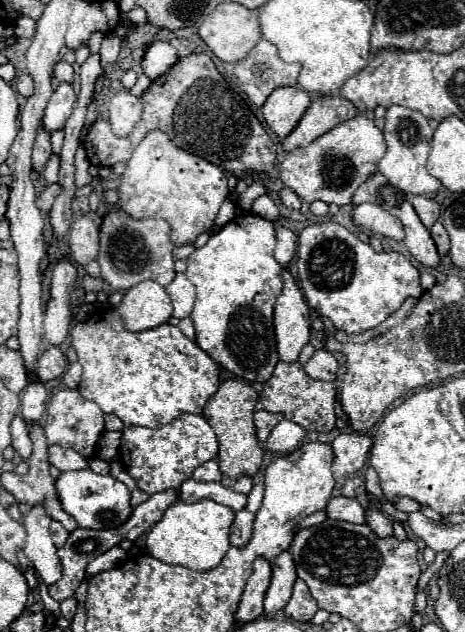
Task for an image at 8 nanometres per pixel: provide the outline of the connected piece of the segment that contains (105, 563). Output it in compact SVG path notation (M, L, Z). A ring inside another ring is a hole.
M111 548L109 552L97 556L95 560L89 562L89 566L87 566L87 576L95 576L97 572L105 572L105 570L109 570L109 568L115 568L121 560L125 560L125 550Z

